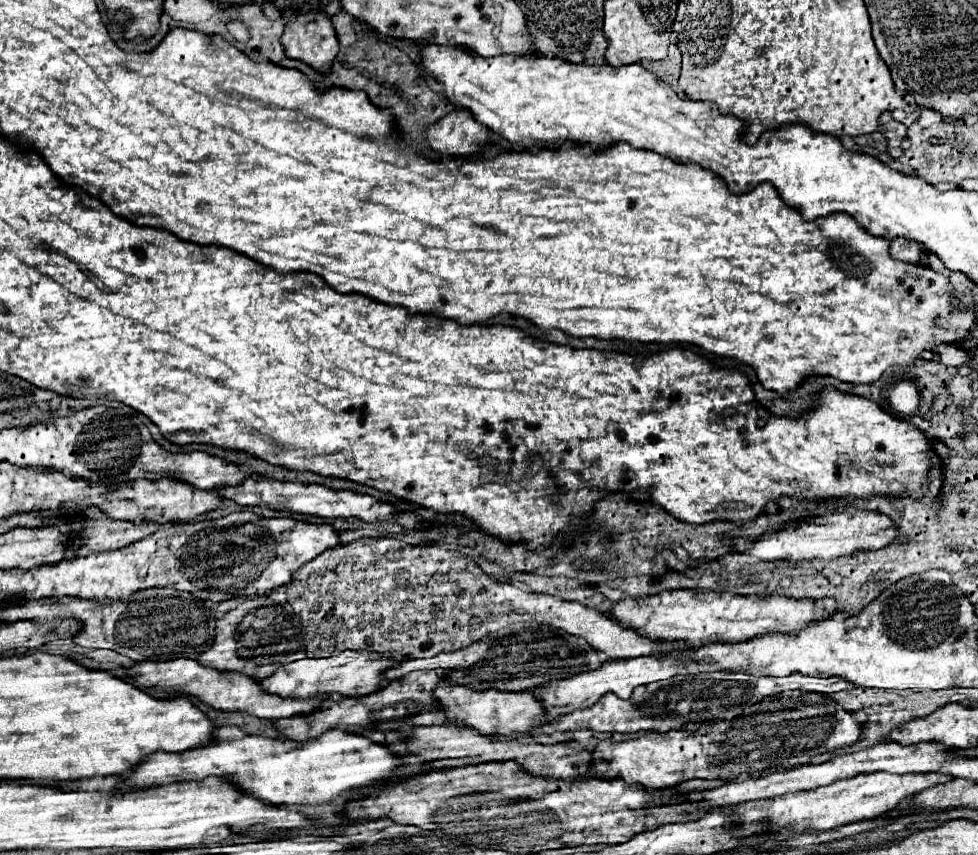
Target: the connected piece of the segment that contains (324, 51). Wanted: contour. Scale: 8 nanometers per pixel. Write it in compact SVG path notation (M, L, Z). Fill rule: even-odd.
M317 10L297 14L285 26L279 42L285 48L287 58L301 60L321 74L331 72L333 60L339 52L339 42L331 18Z

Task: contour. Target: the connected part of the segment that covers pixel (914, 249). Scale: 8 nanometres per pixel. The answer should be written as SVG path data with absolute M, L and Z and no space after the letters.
M905 238L891 240L891 256L895 256L897 260L911 262L911 264L921 264L921 258L925 254L927 254L927 250L919 242L911 242L911 240L905 240Z

